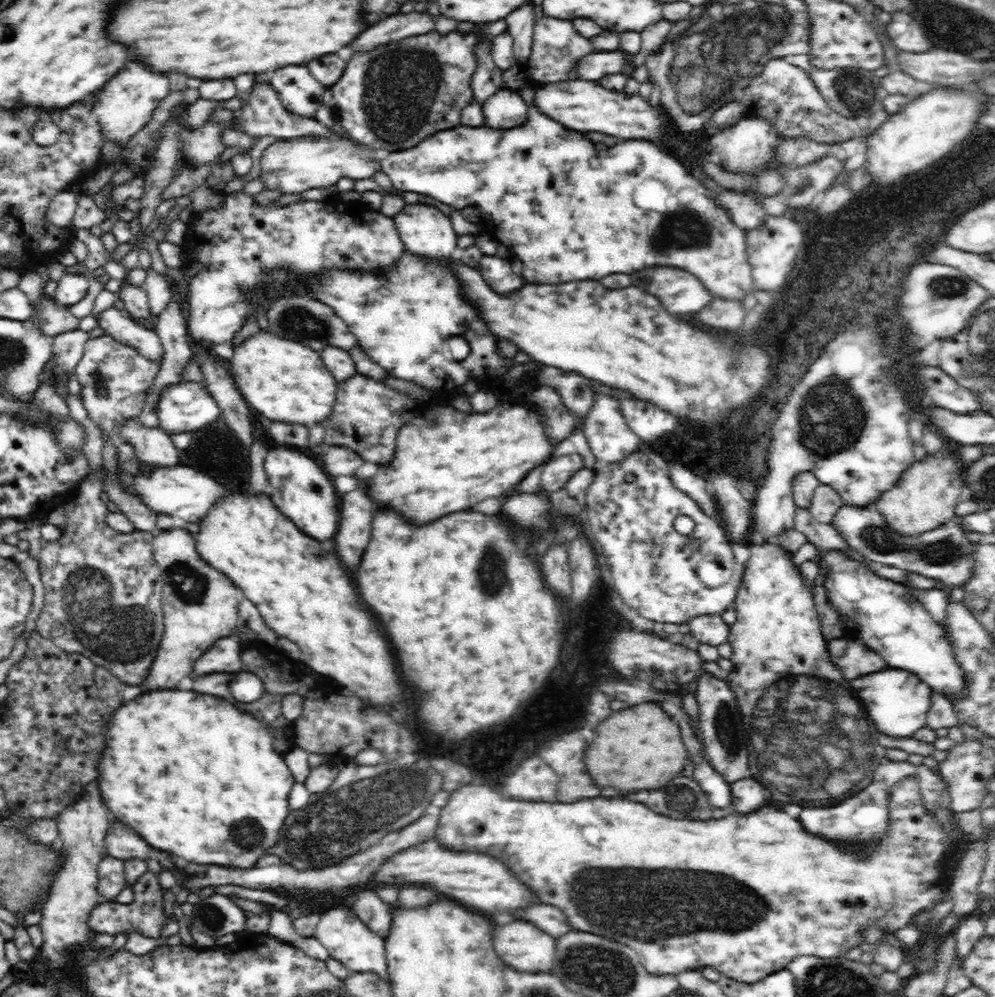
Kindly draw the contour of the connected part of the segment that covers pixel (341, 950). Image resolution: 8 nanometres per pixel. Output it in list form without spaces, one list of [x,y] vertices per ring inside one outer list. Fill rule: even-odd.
[[[346,908],[326,910],[320,916],[315,932],[313,937],[322,942],[322,946],[330,953],[330,958],[341,962],[351,973],[375,972],[388,981],[384,939],[381,935],[374,934],[374,931],[370,930],[370,927],[366,926],[366,923],[362,922],[352,910]]]

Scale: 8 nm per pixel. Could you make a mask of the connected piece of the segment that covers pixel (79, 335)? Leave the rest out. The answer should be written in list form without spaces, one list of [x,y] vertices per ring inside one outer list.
[[[81,329],[66,332],[54,337],[54,363],[51,363],[49,372],[52,374],[57,388],[63,392],[66,389],[68,376],[70,376],[70,374],[75,374],[74,368],[76,364],[80,362],[88,340],[88,334]]]

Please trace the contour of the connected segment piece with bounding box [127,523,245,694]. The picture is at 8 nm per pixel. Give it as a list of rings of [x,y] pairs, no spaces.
[[[178,523],[175,529],[157,531],[152,542],[153,554],[162,569],[161,604],[164,630],[158,656],[138,686],[128,686],[127,692],[150,694],[150,690],[176,688],[178,682],[190,676],[194,662],[220,638],[236,632],[241,620],[238,604],[245,596],[230,579],[210,566],[198,555],[197,541]]]

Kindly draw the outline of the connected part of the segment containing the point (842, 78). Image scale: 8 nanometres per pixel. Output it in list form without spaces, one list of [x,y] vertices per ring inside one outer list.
[[[813,67],[810,70],[810,79],[814,81],[814,85],[819,90],[823,99],[828,103],[832,110],[838,114],[845,115],[846,118],[855,118],[860,114],[870,117],[877,110],[884,108],[883,99],[889,95],[882,86],[879,86],[879,78],[872,71],[863,70],[857,67],[844,69],[824,70]]]

